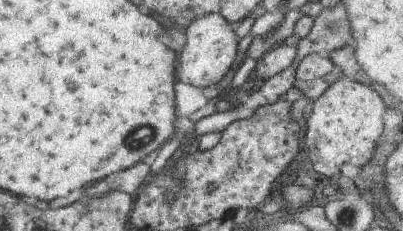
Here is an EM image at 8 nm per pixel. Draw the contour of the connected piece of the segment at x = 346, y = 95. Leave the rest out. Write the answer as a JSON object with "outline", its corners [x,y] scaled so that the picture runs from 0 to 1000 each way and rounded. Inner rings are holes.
{"outline":[[[849,329],[814,364],[754,485],[747,649],[772,697],[779,745],[809,766],[841,766],[841,719],[854,701],[901,714],[928,675],[931,615],[950,571],[953,468],[940,411],[898,355]]]}

